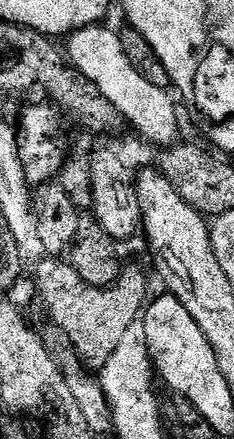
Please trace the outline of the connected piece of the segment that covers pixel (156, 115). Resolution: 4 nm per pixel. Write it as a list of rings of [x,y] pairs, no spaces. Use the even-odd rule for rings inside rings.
[[[92,27],[78,29],[66,38],[66,56],[70,64],[88,77],[95,86],[113,103],[124,122],[127,121],[147,141],[158,147],[170,147],[176,144],[179,133],[179,117],[175,114],[175,101],[167,89],[157,87],[145,73],[133,67],[125,55],[125,47],[121,47],[121,39],[113,28]]]

